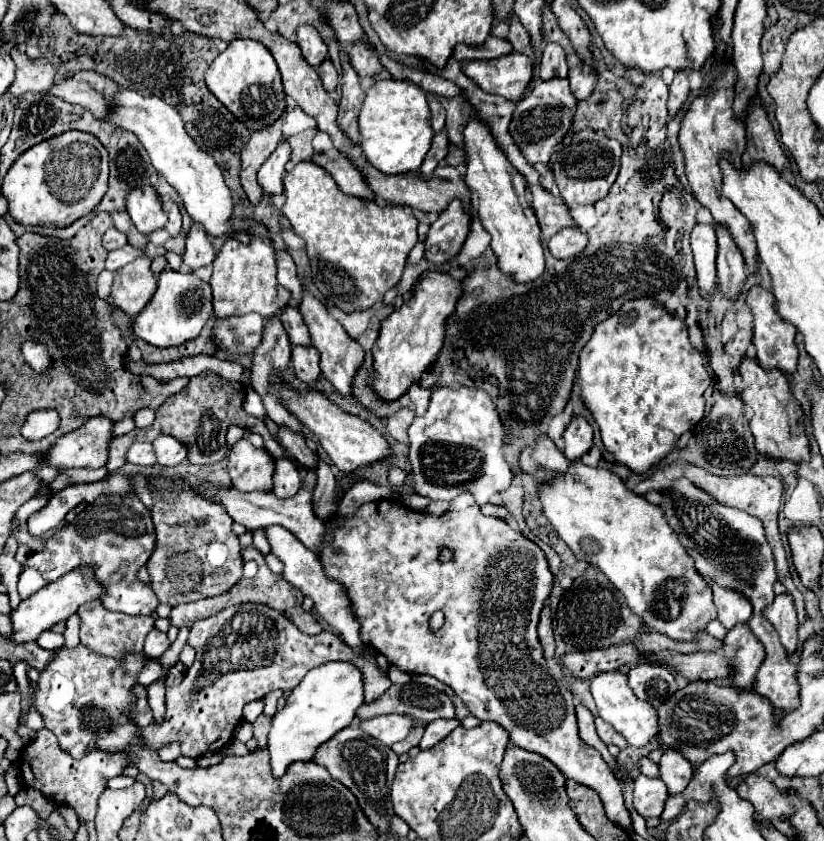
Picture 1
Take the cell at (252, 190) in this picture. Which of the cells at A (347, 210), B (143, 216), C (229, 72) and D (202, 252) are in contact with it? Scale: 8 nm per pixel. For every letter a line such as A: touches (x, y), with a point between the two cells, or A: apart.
A: apart
B: apart
C: touches (268, 126)
D: apart

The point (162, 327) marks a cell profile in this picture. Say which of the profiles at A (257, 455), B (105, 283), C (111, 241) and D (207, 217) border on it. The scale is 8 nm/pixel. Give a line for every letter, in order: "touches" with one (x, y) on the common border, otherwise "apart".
A: apart
B: apart
C: apart
D: apart

